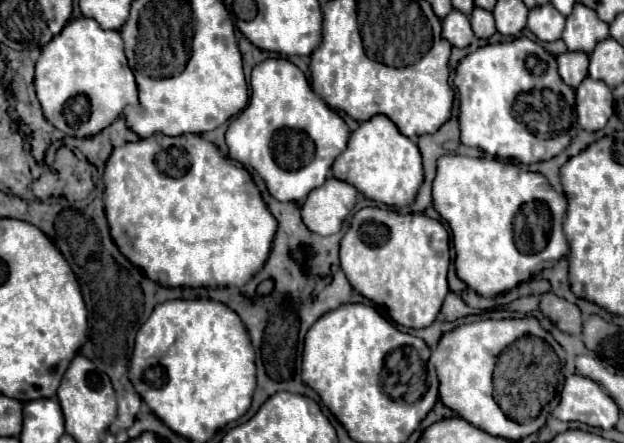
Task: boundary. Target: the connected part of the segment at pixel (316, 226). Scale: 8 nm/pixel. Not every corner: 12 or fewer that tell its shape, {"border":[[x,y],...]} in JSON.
{"border":[[330,177],[302,205],[304,225],[334,235],[356,189]]}

